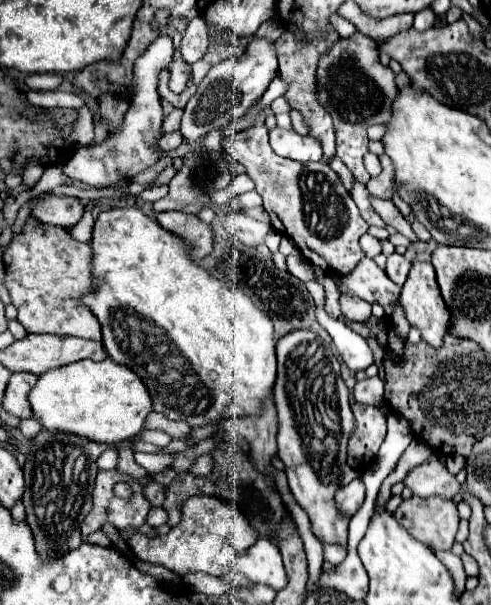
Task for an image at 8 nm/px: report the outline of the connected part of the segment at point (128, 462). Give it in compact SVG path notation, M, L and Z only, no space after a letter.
M120 449L118 471L128 473L128 475L132 475L132 477L136 477L136 479L140 479L140 477L150 477L150 479L152 479L152 475L150 475L148 471L144 471L144 469L134 461L134 451L132 451L132 449Z

